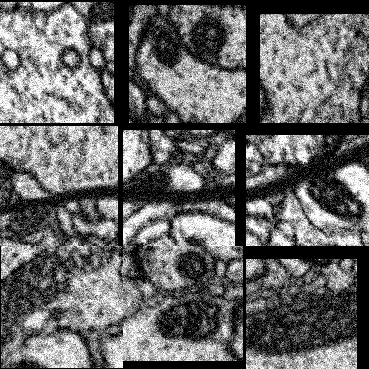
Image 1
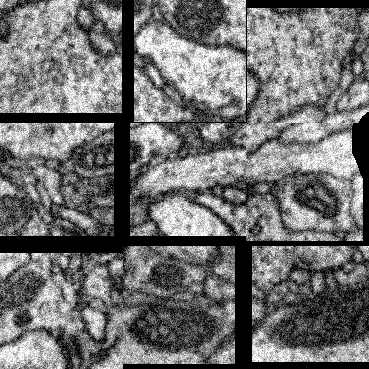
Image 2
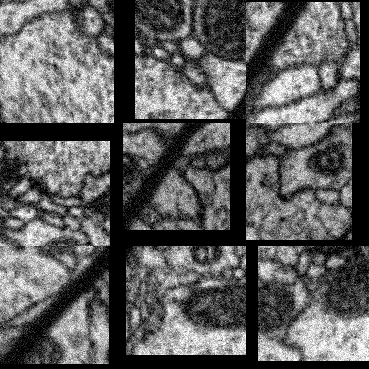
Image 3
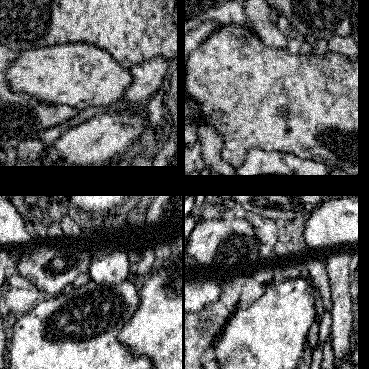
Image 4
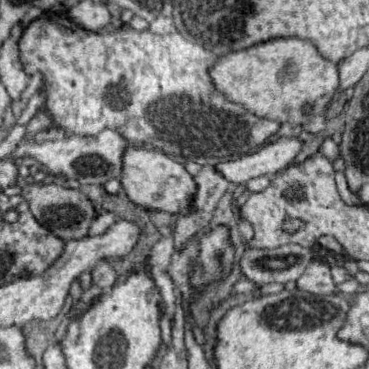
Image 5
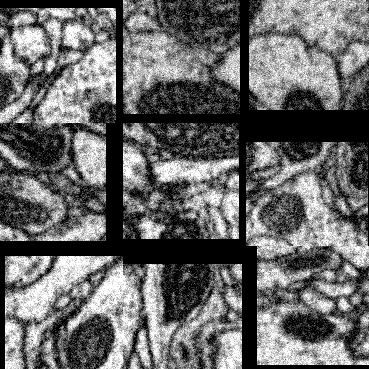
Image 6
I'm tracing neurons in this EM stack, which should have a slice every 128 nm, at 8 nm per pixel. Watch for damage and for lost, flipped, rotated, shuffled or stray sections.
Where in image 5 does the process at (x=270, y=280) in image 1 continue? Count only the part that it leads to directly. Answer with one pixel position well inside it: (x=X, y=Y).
(x=309, y=191)

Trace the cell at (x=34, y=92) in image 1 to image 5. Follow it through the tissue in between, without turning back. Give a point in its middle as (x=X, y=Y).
(x=163, y=92)

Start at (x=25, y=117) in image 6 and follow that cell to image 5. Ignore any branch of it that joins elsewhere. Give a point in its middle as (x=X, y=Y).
(x=43, y=120)

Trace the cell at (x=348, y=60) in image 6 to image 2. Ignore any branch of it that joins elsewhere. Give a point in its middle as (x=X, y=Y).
(x=249, y=137)

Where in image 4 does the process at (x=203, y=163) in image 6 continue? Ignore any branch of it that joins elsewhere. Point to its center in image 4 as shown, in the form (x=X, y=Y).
(x=108, y=134)

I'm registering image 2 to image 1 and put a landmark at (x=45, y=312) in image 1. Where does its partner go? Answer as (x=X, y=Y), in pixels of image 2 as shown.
(x=15, y=329)

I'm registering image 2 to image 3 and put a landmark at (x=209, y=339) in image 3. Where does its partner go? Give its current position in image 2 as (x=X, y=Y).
(x=172, y=356)

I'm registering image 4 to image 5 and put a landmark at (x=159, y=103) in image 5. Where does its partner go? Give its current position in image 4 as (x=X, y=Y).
(x=340, y=129)

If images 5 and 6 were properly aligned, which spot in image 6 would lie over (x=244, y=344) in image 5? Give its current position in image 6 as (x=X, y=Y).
(x=209, y=365)

